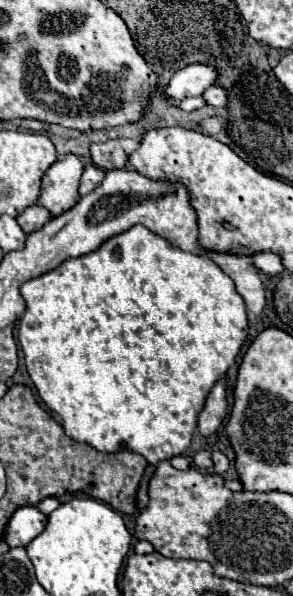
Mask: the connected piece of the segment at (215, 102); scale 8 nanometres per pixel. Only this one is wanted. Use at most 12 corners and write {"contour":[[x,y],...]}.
{"contour":[[209,87],[203,99],[211,107],[225,105],[227,97],[221,87]]}

